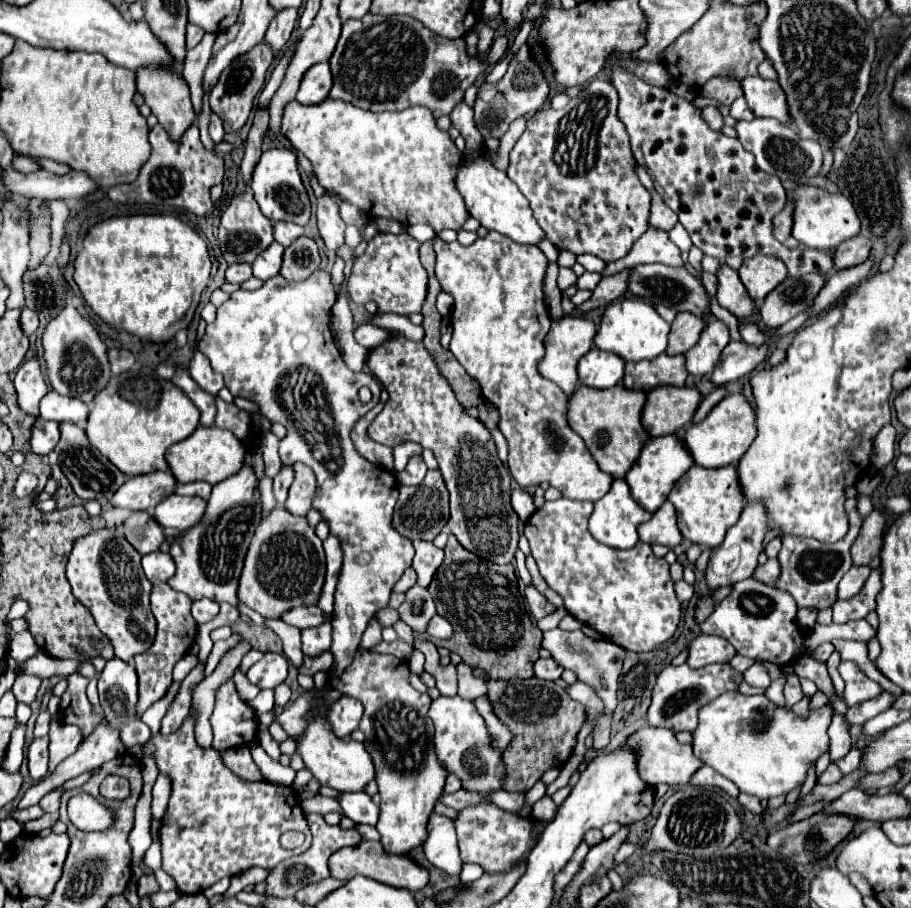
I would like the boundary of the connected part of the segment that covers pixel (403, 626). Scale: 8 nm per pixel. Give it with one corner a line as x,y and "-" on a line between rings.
399,620
393,626
394,630
398,634
398,637
403,641
413,644
414,643
414,636
411,628
403,621

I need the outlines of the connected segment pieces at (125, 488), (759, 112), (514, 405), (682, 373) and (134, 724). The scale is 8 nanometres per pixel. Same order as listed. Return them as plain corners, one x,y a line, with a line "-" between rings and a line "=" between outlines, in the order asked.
169,471
135,475
129,477
115,491
115,495
111,497
111,505
129,511
149,511
173,491
175,491
175,477
=
747,77
741,83
743,97
755,117
773,117
783,125
793,125
787,99
777,81
767,81
763,77
=
489,231
487,237
477,239
469,247
463,247
457,241
445,243
443,239
435,237
433,249
437,255
435,275
443,291
455,297
451,311
451,353
481,385
483,399
499,411
499,431
505,435
509,445
507,465
513,479
521,487
549,483
567,499
595,503
609,491
613,477
599,471
583,439
567,425
567,395
553,381
547,381
537,373
537,363
545,353
543,339
551,325
549,311
543,303
543,279
549,265
547,257
539,247
523,247
497,231
=
659,355
657,359
651,361
639,361
633,365
625,365
625,375
623,375
623,387
627,389
643,389
651,391
651,387
657,385
675,385
683,387
687,379
687,369
685,369
685,357
683,355
=
109,659
105,663
105,669
101,671
99,677
99,699
101,705
105,709
105,717
113,727
121,729
121,739
125,741
125,747
129,747
131,743
139,741
145,743
151,739
151,731
145,723
141,723
141,719
135,719
135,703
137,703
137,675
135,675
135,667
131,663
125,663
121,659

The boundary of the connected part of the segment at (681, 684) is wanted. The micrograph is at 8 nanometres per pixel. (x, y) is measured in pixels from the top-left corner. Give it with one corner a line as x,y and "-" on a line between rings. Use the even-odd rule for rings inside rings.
713,663
701,669
691,669
687,665
669,665
665,667
655,683
653,689
653,701
647,713
651,727
667,727
671,731
695,731
697,729
697,713
701,707
709,705
713,699
717,699
725,691
735,691
743,683
743,675
735,671
727,663

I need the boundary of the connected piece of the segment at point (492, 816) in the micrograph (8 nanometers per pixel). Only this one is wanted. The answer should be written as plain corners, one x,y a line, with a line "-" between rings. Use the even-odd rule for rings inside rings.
495,805
463,809
455,821
455,827
463,863
479,863
487,873
511,869
511,865
525,853
529,853
537,843
529,819
519,819
515,813
505,813

